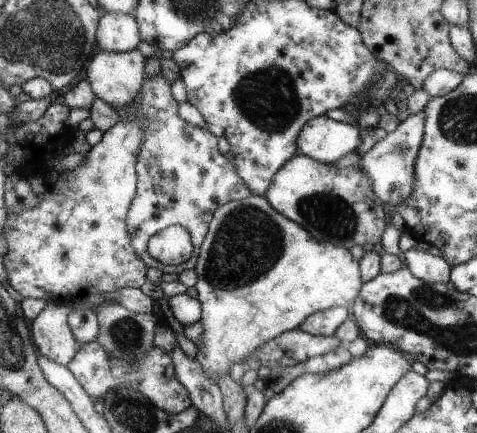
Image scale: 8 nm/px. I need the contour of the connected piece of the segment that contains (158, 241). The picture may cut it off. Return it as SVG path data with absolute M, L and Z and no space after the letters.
M170 225L151 236L148 252L165 265L181 265L194 254L191 233L182 225Z

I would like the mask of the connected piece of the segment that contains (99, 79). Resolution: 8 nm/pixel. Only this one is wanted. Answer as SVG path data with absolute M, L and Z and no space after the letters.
M138 48L123 53L101 49L88 65L84 76L91 80L96 94L100 98L114 109L123 109L132 105L141 91L145 79L144 65L146 61L147 58Z

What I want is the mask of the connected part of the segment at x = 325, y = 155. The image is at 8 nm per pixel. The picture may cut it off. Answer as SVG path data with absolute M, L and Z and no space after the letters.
M327 115L315 116L300 131L298 152L332 164L356 149L363 136L358 126L336 121Z

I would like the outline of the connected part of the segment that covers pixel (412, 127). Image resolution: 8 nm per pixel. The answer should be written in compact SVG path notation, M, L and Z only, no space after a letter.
M424 111L410 115L406 120L400 122L396 129L388 133L383 140L366 150L365 154L361 156L359 169L362 169L370 180L373 180L376 196L383 200L384 204L391 204L393 208L397 204L403 203L403 200L408 198L415 189L415 160L423 144L425 116Z

